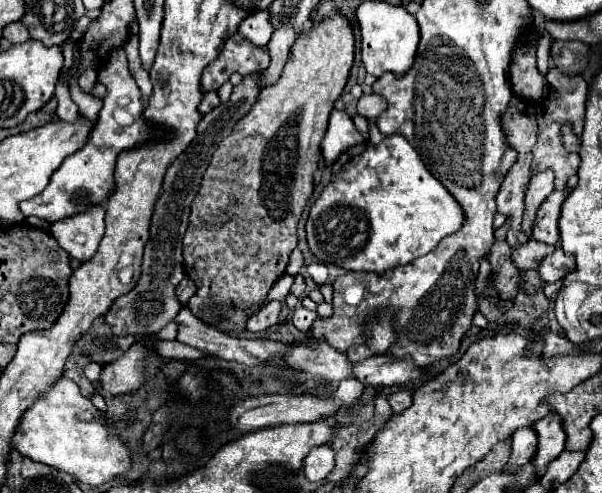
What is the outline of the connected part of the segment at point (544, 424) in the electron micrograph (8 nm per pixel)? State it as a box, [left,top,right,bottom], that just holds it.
[532,411,566,477]

